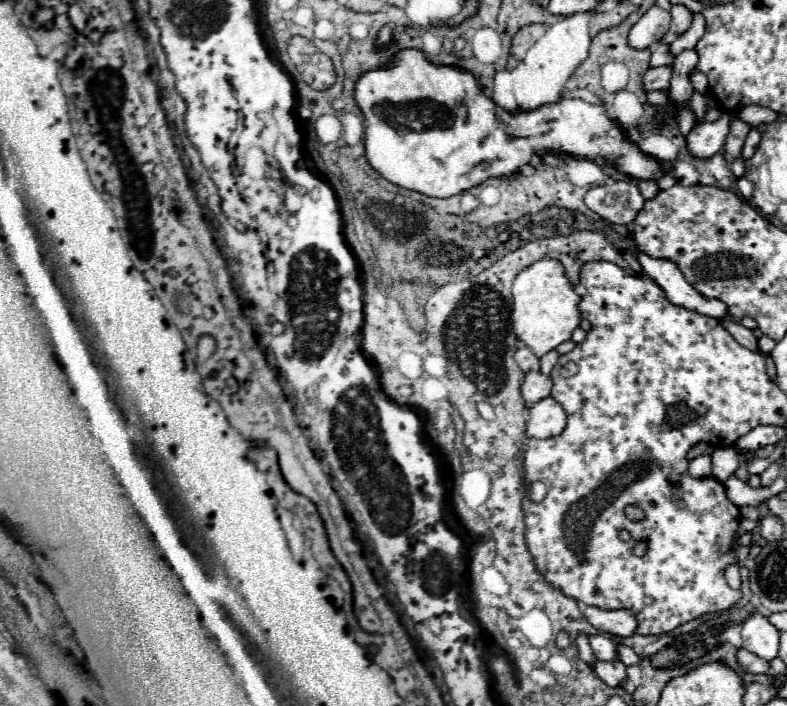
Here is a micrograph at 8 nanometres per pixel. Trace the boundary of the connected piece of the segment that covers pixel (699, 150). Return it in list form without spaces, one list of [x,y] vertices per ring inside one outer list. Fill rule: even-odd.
[[[722,112],[722,116],[714,122],[700,122],[690,130],[686,136],[690,154],[698,158],[710,158],[716,152],[722,150],[726,144],[726,134],[730,132],[730,122],[734,120],[734,114]]]

